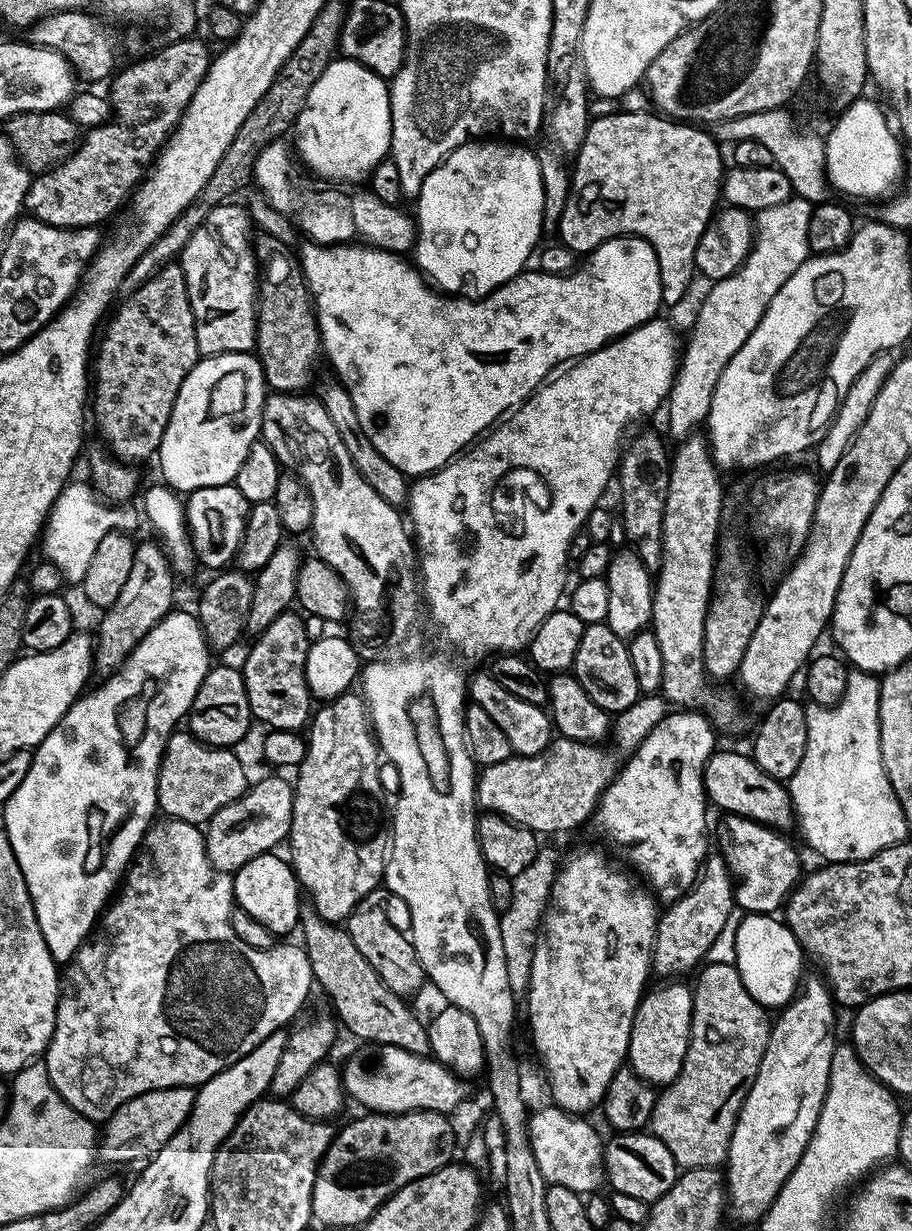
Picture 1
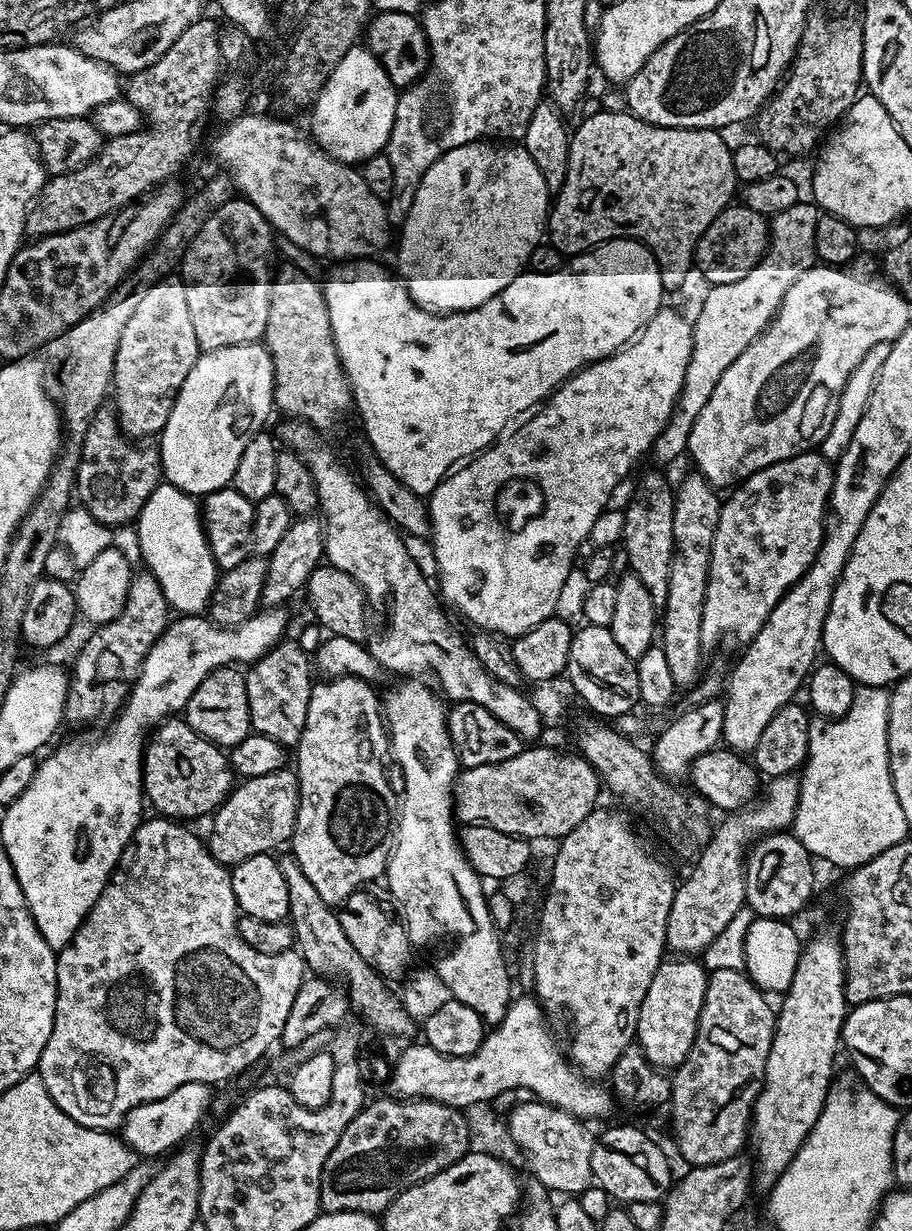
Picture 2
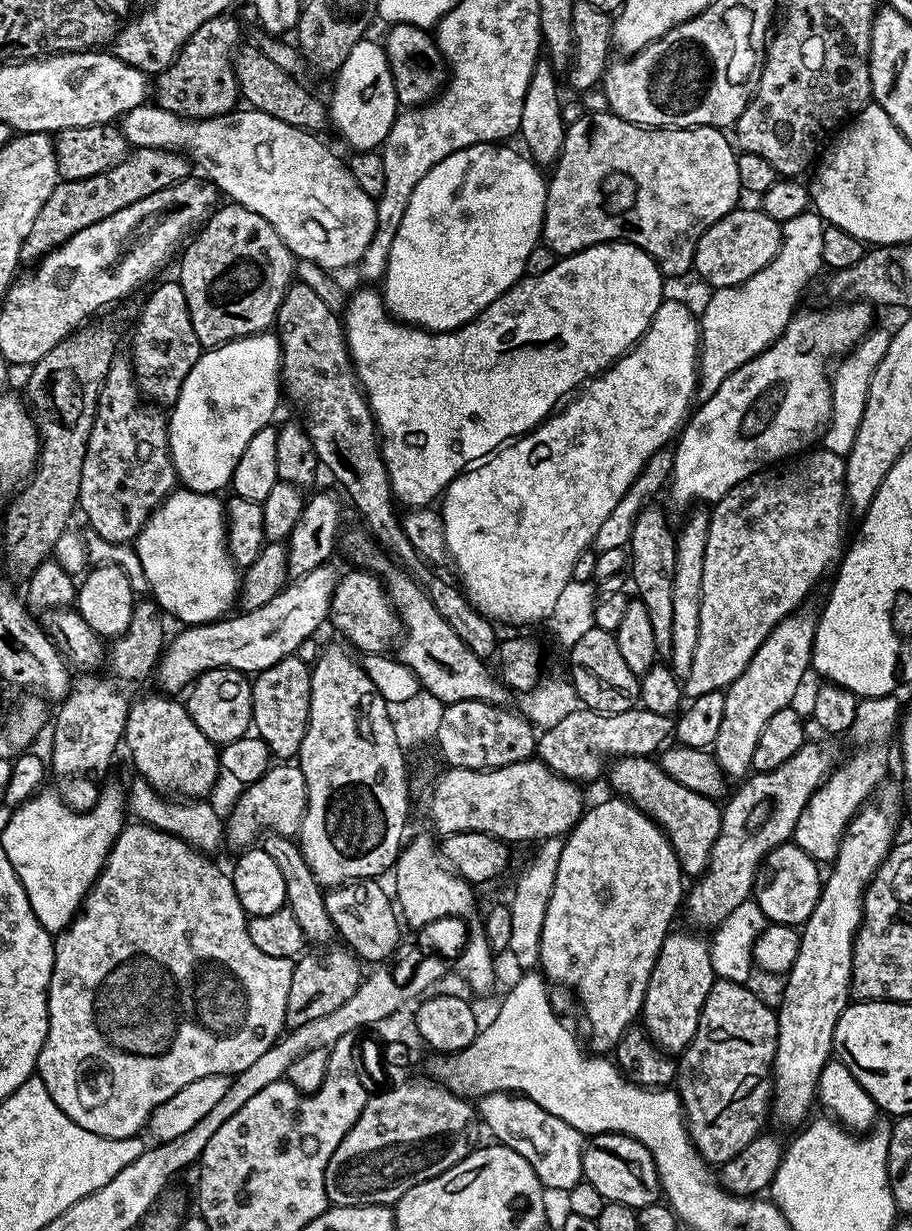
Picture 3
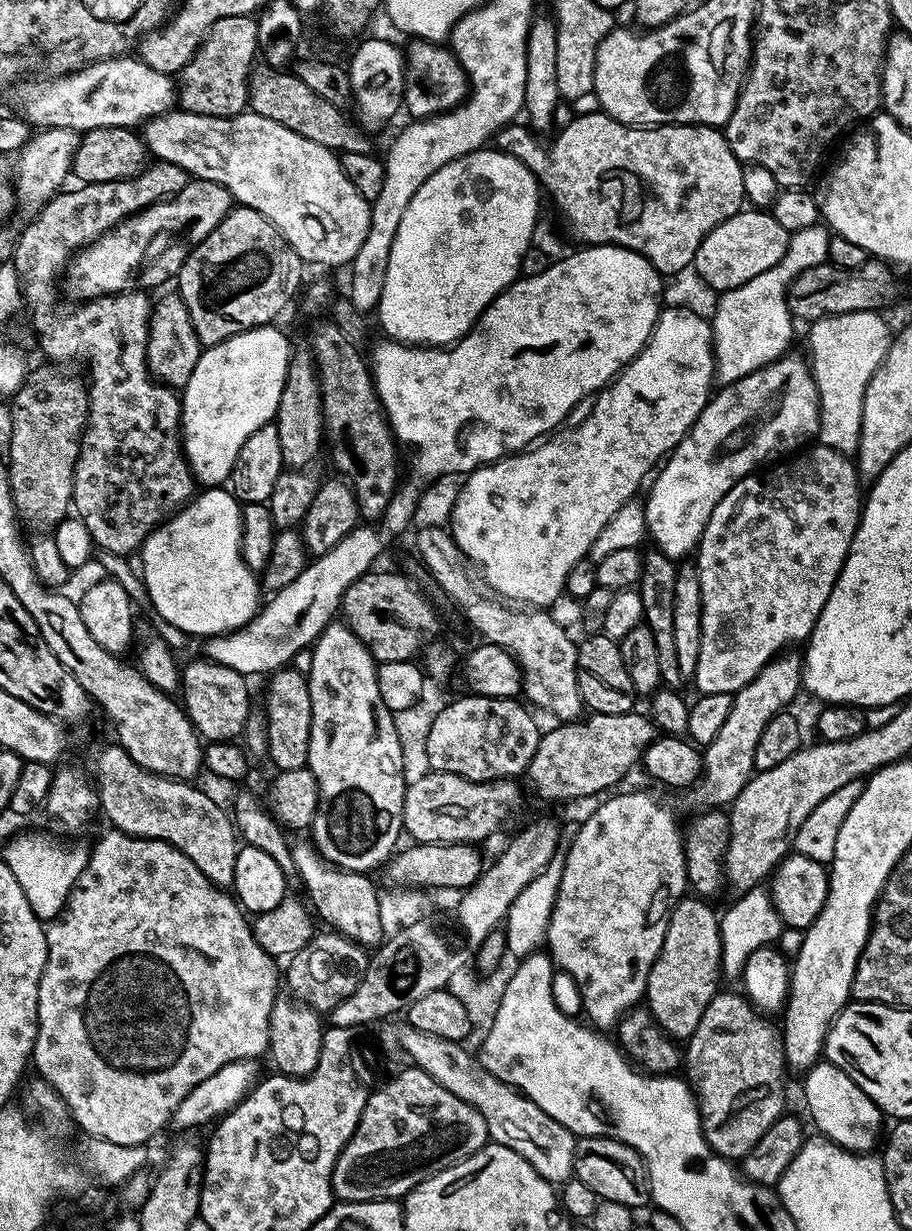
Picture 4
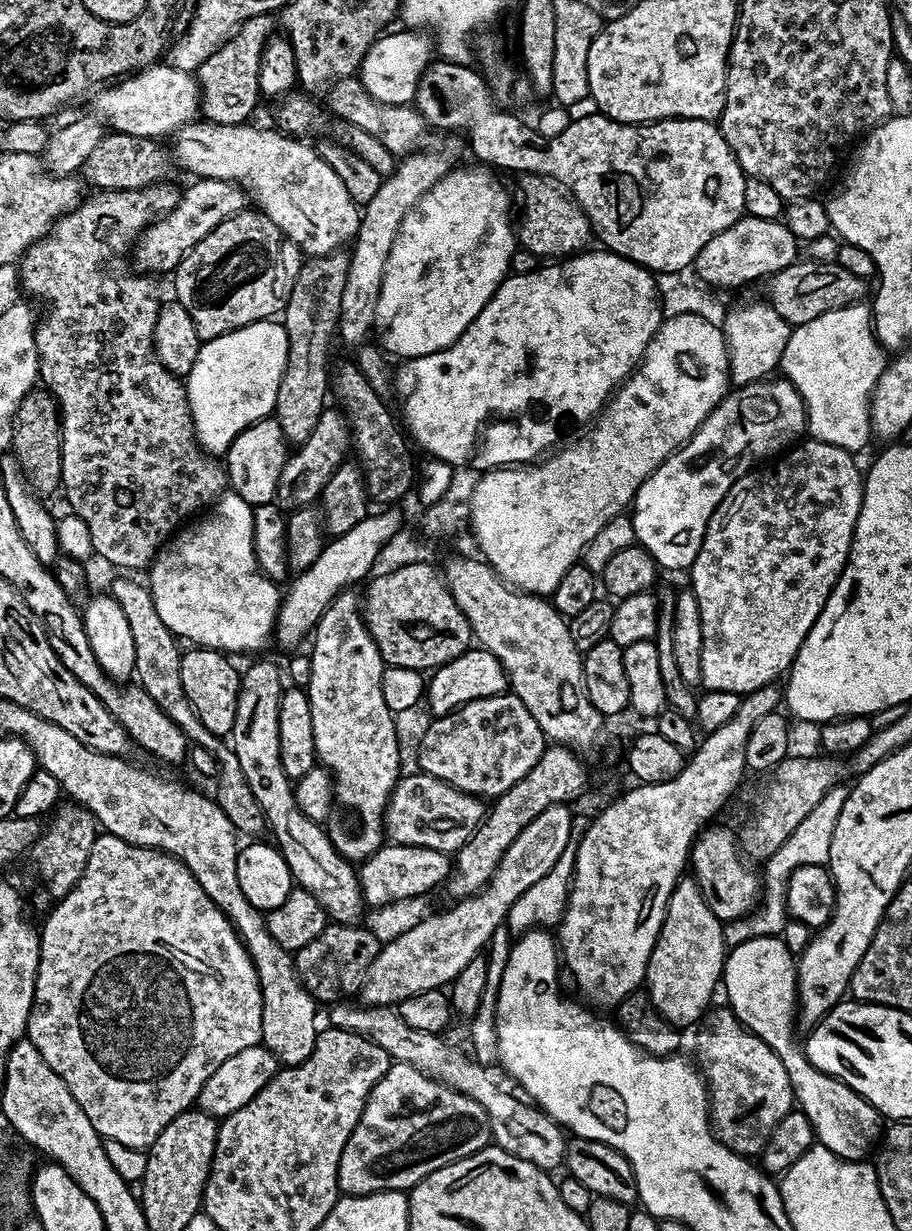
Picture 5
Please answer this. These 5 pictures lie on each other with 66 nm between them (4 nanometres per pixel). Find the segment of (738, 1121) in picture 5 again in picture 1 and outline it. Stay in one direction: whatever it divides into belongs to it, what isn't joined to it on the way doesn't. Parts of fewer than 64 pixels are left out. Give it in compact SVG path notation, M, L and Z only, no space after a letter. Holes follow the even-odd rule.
M705 963L695 976L696 984L692 988L694 1010L686 1058L676 1081L657 1095L650 1125L652 1135L664 1143L666 1150L674 1154L677 1165L684 1170L720 1168L727 1161L736 1119L750 1086L754 1086L758 1066L762 1066L762 1054L766 1054L770 1031L769 1013L752 997L750 990L746 990L735 964Z

